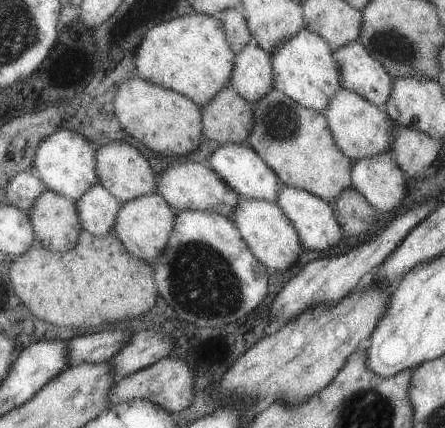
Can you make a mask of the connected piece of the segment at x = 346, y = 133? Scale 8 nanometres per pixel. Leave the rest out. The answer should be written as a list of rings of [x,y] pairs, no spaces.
[[[338,88],[321,111],[328,132],[336,147],[348,159],[365,158],[390,150],[393,121],[385,114],[383,107],[378,108],[361,98],[358,94]]]

